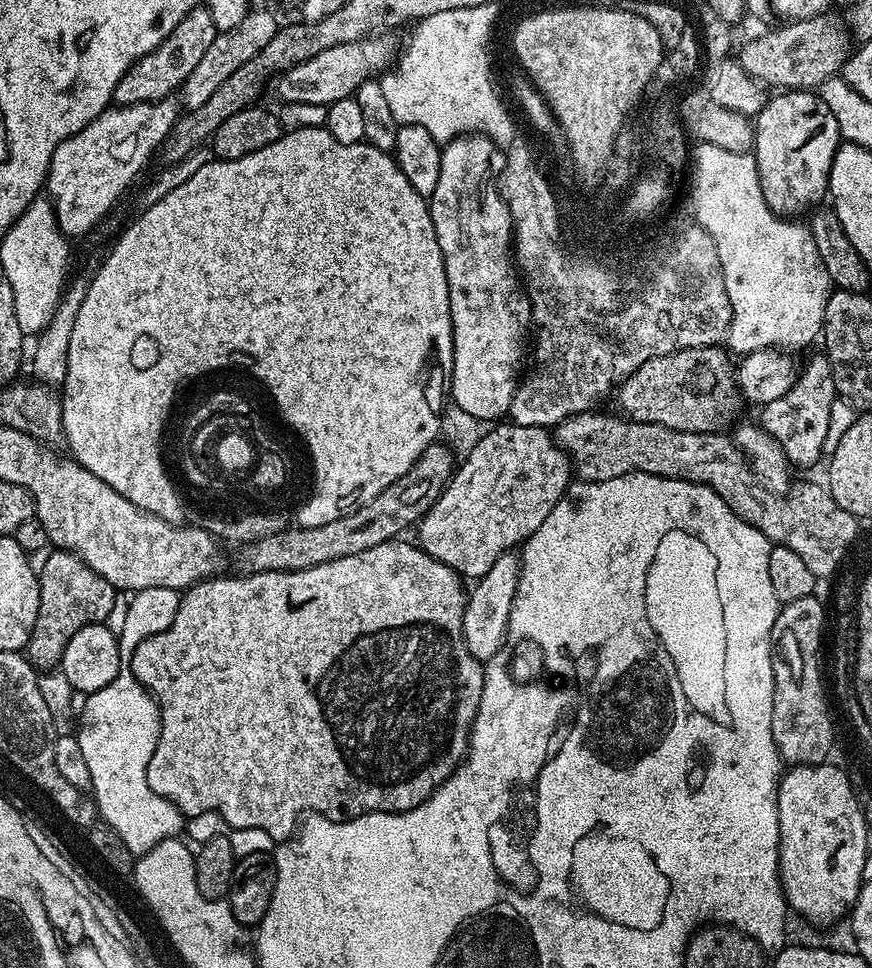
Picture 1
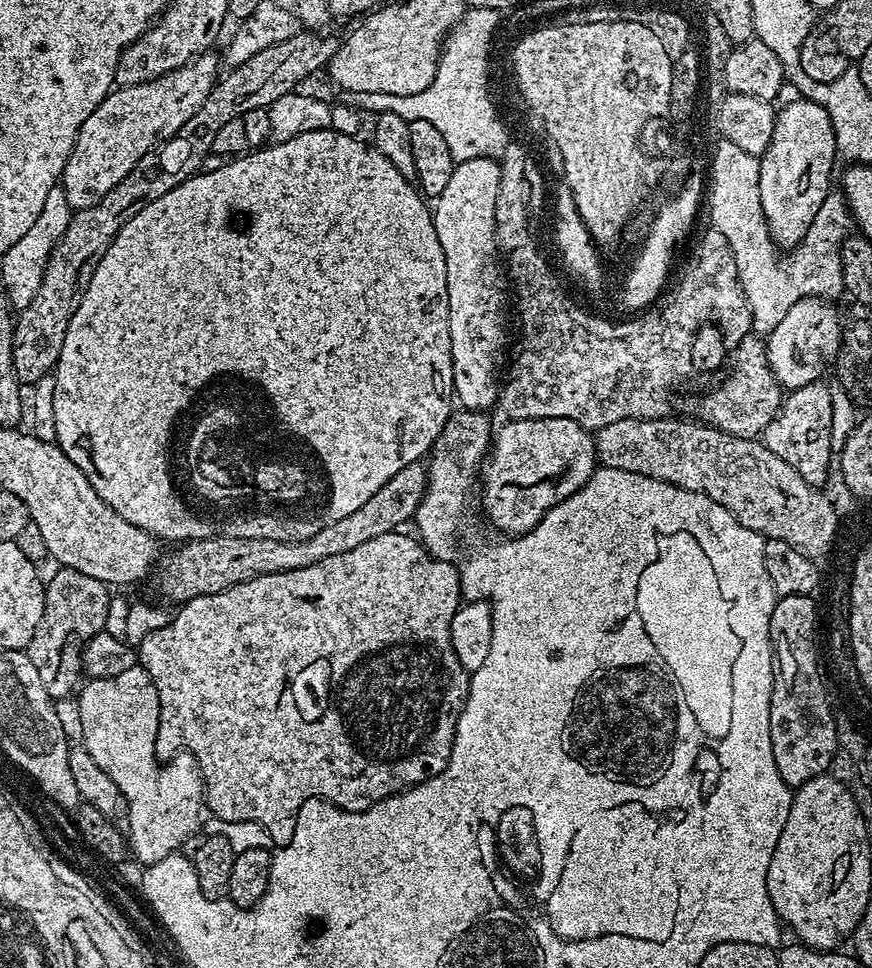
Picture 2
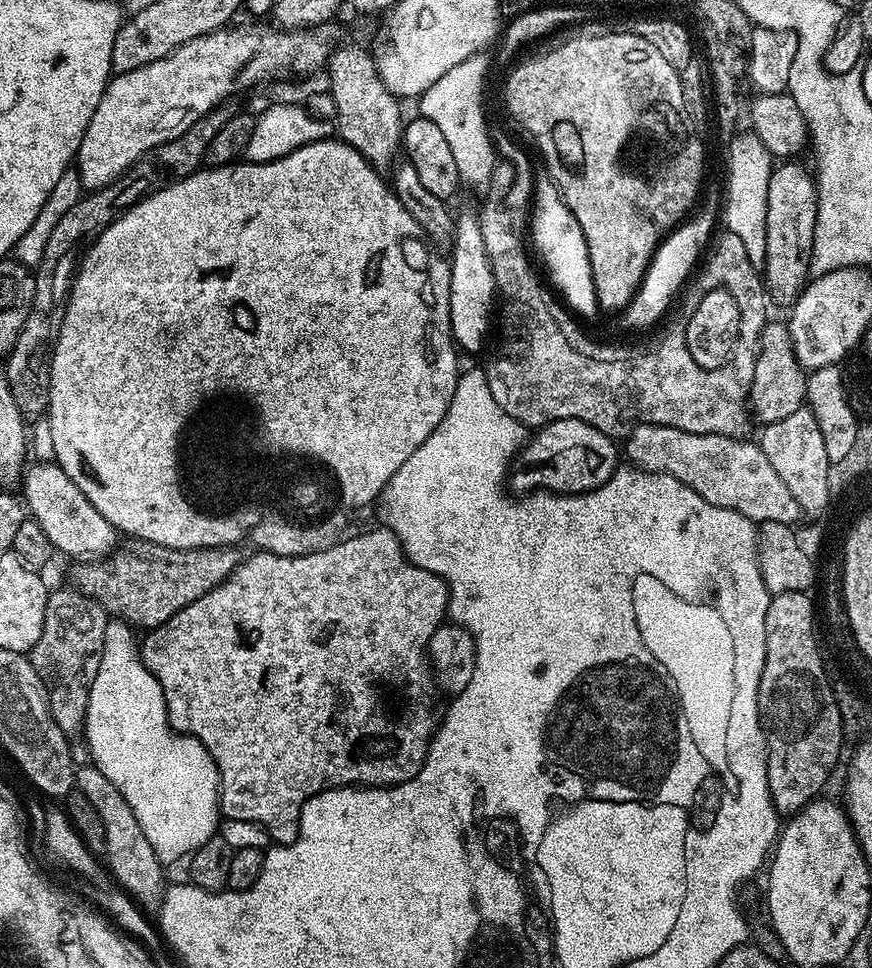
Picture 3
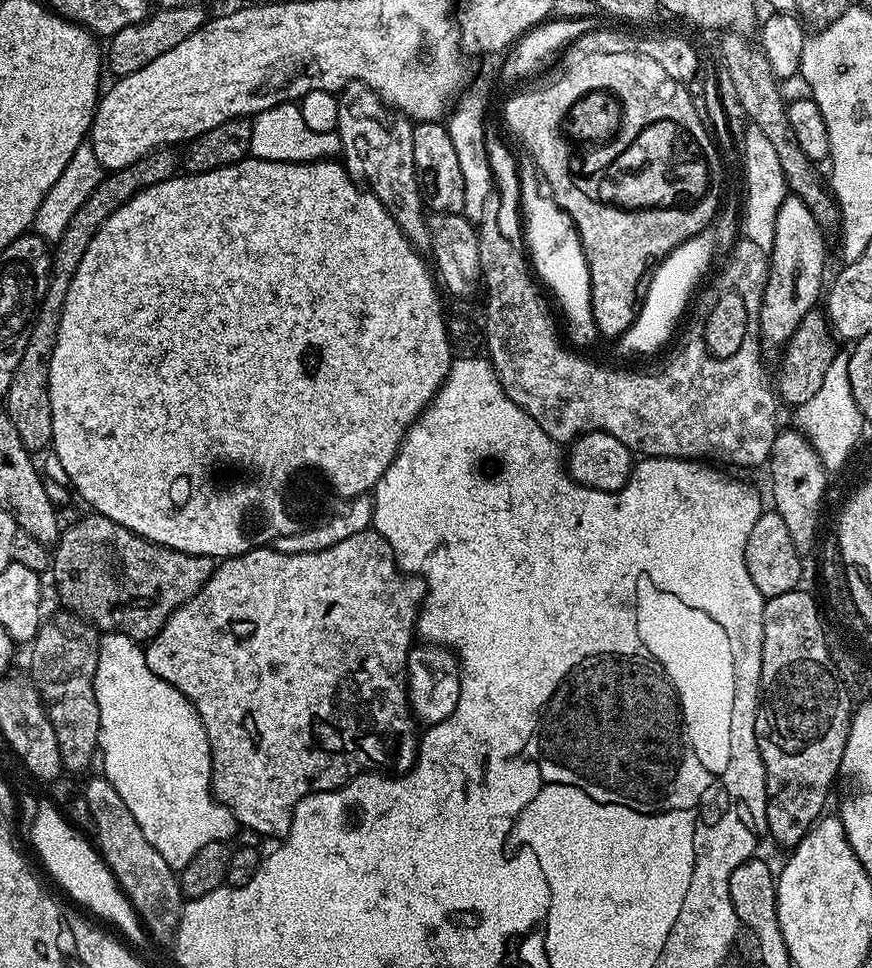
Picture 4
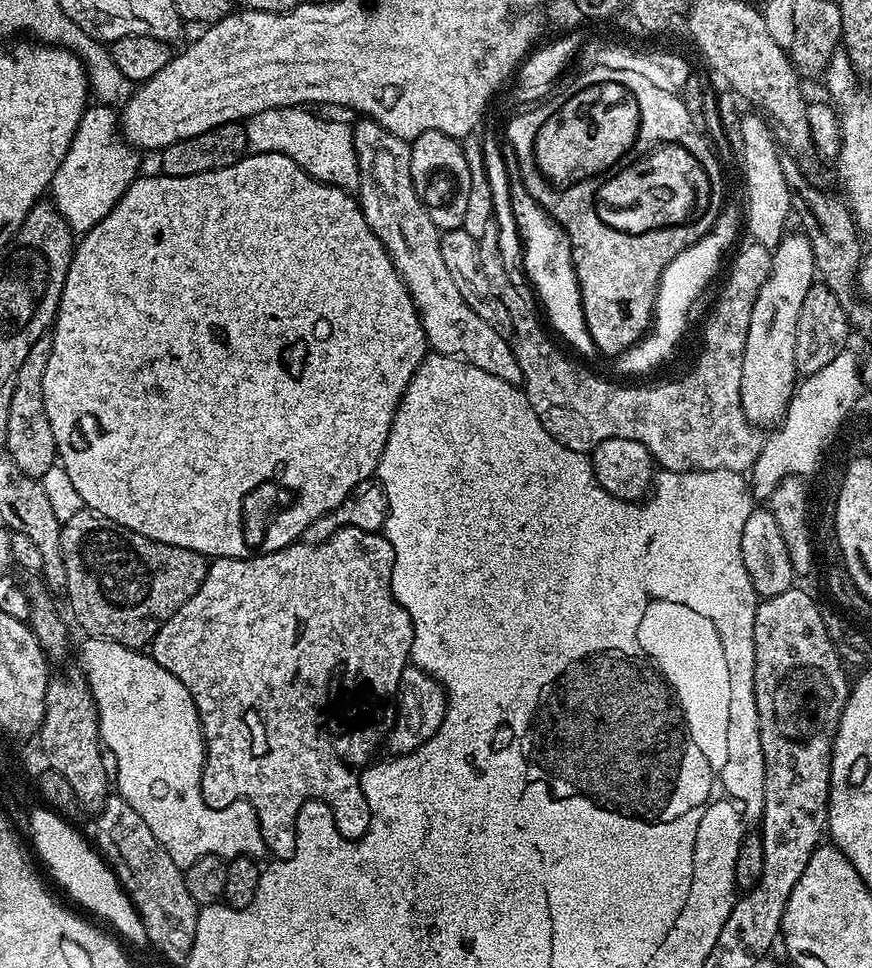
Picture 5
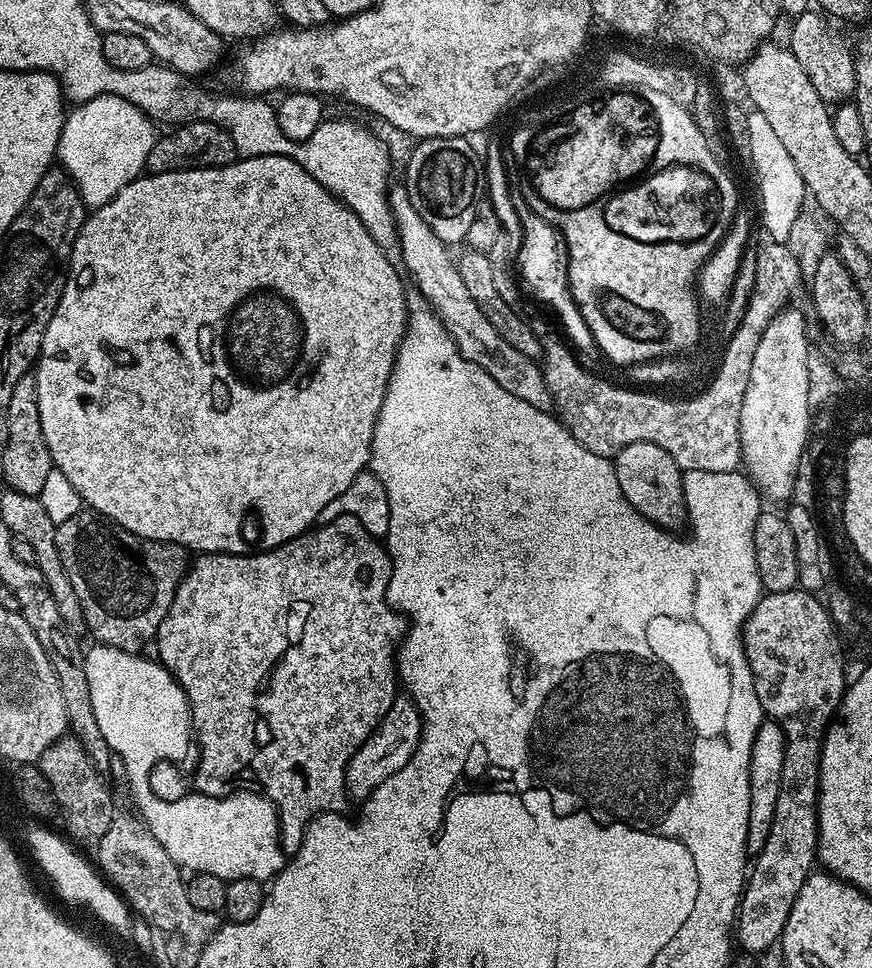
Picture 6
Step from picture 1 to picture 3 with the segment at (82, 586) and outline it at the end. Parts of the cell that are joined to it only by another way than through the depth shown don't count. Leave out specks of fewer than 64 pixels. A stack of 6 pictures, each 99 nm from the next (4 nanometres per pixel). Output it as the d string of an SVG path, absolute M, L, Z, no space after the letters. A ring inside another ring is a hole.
M75 586L49 591L42 634L34 642L30 659L38 678L42 678L48 709L65 736L72 738L83 729L90 686L98 674L106 626L110 616L94 598Z

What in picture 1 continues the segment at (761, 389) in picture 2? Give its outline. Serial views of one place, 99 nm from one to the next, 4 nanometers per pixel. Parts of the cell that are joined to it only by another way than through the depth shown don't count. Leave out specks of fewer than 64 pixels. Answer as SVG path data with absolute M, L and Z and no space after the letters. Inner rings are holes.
M682 349L664 357L651 357L619 381L614 392L619 411L629 420L654 422L674 430L717 431L716 423L736 408L737 397L728 396L728 387L734 384L734 372L724 372L724 360L720 360L720 356L700 356L700 364L696 364L696 372L692 372L692 360L696 360L696 356L688 353L689 349Z

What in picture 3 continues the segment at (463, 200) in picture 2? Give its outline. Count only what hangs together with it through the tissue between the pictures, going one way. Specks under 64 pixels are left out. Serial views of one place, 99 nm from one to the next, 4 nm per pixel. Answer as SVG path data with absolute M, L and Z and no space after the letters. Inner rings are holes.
M457 215L452 230L450 249L450 326L452 338L461 349L476 352L488 336L488 327L493 327L492 303L498 300L494 274L490 270L490 258L486 254L486 245L482 243L482 230L479 219Z

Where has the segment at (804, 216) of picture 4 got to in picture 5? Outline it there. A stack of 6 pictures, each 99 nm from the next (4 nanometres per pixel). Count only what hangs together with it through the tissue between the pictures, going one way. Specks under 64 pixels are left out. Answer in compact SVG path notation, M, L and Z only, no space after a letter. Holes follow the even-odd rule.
M785 235L775 245L772 273L768 275L768 281L764 283L758 298L754 302L750 330L746 338L742 368L743 406L746 418L757 426L765 426L764 424L779 425L787 414L788 404L791 402L798 385L796 335L800 330L802 306L806 302L812 285L817 283L818 280L813 241L809 237L807 240L804 236L787 236Z

